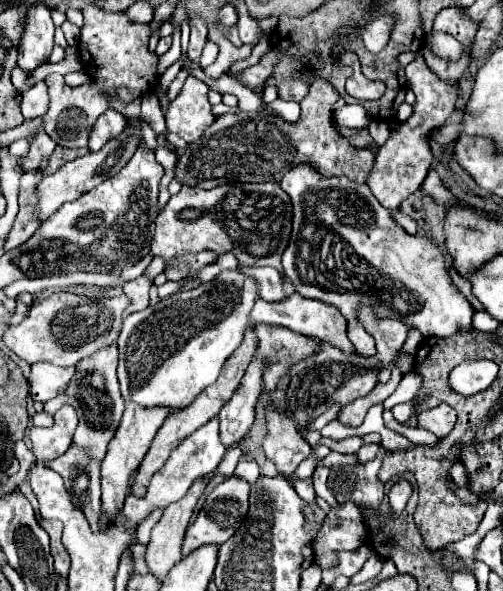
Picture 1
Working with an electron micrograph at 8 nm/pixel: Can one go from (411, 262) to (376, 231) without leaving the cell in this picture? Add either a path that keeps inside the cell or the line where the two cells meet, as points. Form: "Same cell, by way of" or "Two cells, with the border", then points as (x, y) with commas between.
Same cell, by way of (392, 244)

